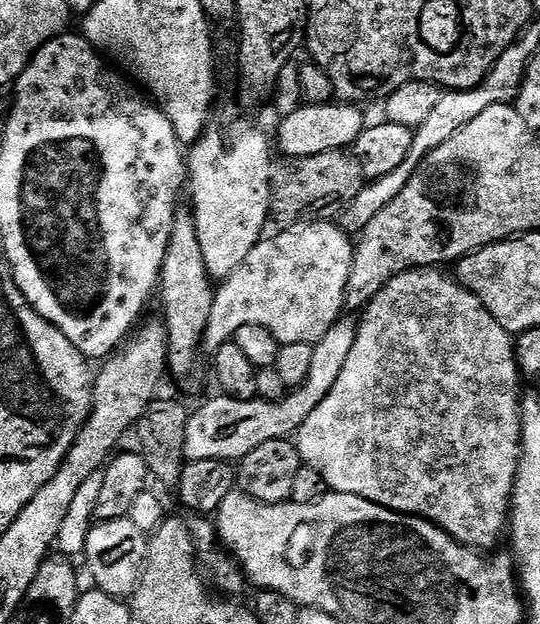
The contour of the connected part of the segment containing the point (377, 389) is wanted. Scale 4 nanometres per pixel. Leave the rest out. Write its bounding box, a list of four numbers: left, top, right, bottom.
[294,268,522,552]

